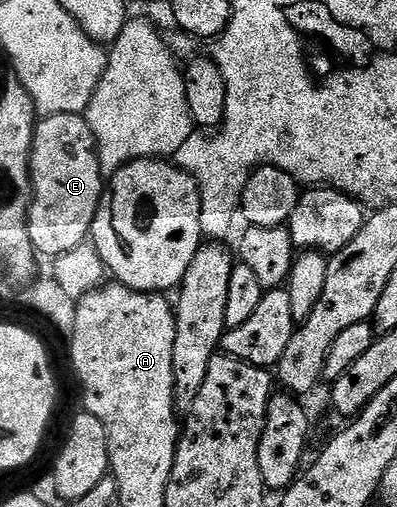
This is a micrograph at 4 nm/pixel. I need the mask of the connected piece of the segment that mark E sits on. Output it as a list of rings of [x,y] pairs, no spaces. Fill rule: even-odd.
[[[50,114],[34,125],[29,175],[33,178],[29,235],[38,255],[56,260],[86,245],[97,209],[103,204],[103,175],[95,136],[82,115]]]

